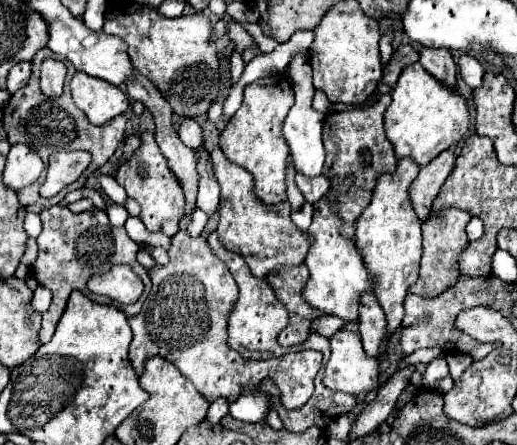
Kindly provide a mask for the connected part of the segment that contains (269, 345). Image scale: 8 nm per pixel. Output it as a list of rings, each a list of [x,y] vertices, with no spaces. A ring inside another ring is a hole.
[[[216,231],[210,233],[208,245],[226,263],[226,267],[230,269],[230,273],[236,279],[238,289],[240,289],[240,295],[238,295],[238,301],[236,301],[234,311],[230,315],[230,325],[228,325],[232,349],[238,351],[244,359],[256,359],[256,361],[258,359],[280,357],[280,355],[286,355],[290,351],[300,351],[300,349],[318,349],[324,355],[322,365],[326,365],[328,363],[328,357],[330,357],[330,339],[326,339],[326,337],[322,337],[318,333],[312,333],[312,337],[308,337],[300,345],[294,345],[294,347],[282,347],[282,345],[278,345],[278,335],[288,325],[288,311],[286,311],[286,307],[276,299],[276,295],[272,293],[272,287],[264,279],[256,279],[250,273],[250,267],[244,263],[244,257],[242,255],[232,253],[232,251],[228,251],[228,249],[222,247],[222,243],[218,241]],[[260,351],[264,351],[264,353],[260,353]]]

